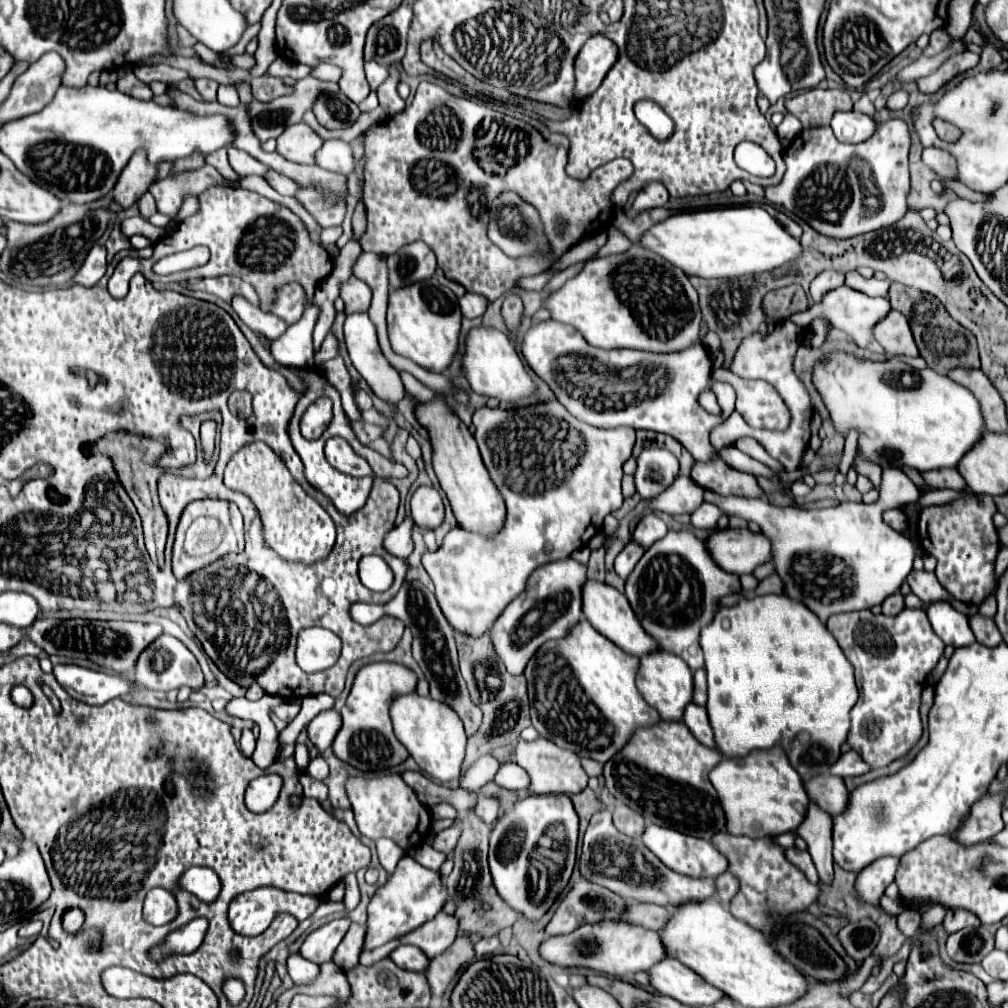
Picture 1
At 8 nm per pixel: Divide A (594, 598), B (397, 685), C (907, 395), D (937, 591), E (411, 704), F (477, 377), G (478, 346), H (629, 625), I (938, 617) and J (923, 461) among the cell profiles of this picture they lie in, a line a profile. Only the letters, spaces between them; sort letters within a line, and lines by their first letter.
A H
B
C J
D
E
F G
I

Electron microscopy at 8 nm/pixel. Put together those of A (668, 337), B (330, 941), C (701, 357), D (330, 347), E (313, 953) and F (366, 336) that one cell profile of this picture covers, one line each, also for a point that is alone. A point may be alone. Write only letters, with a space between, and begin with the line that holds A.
A
B E
C
D
F

